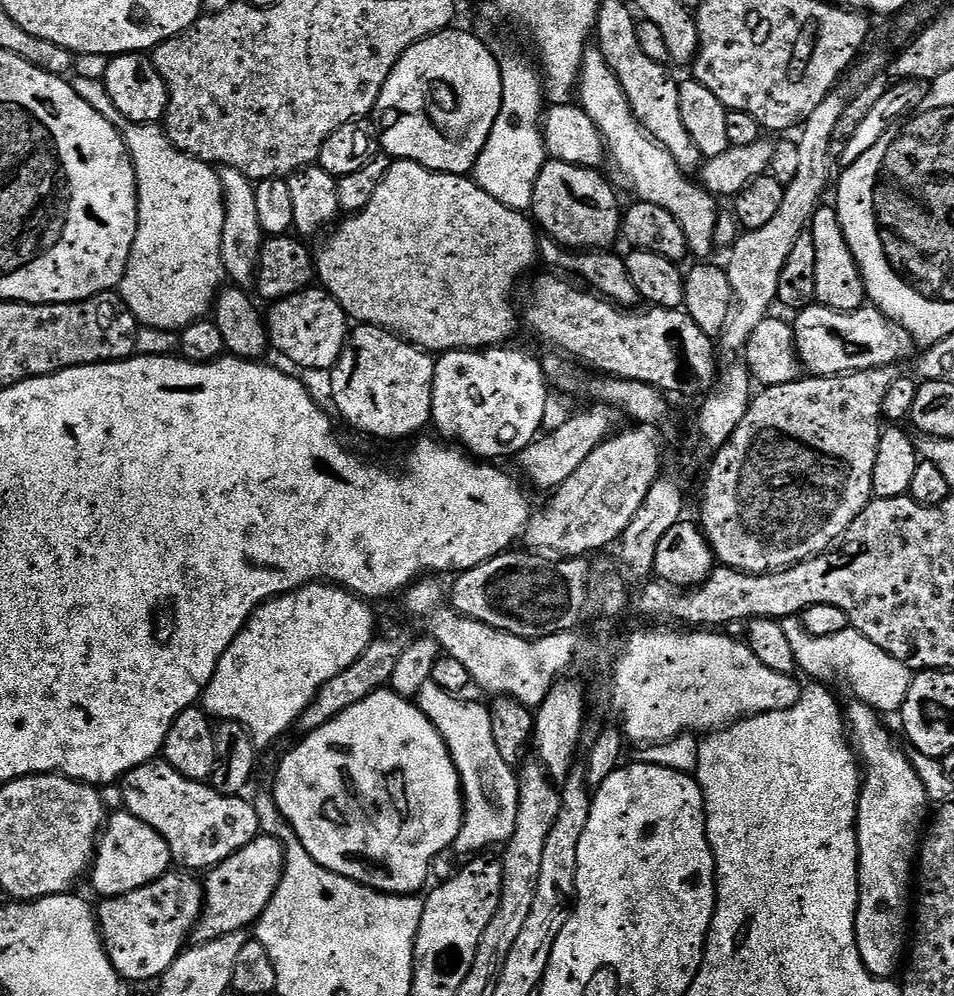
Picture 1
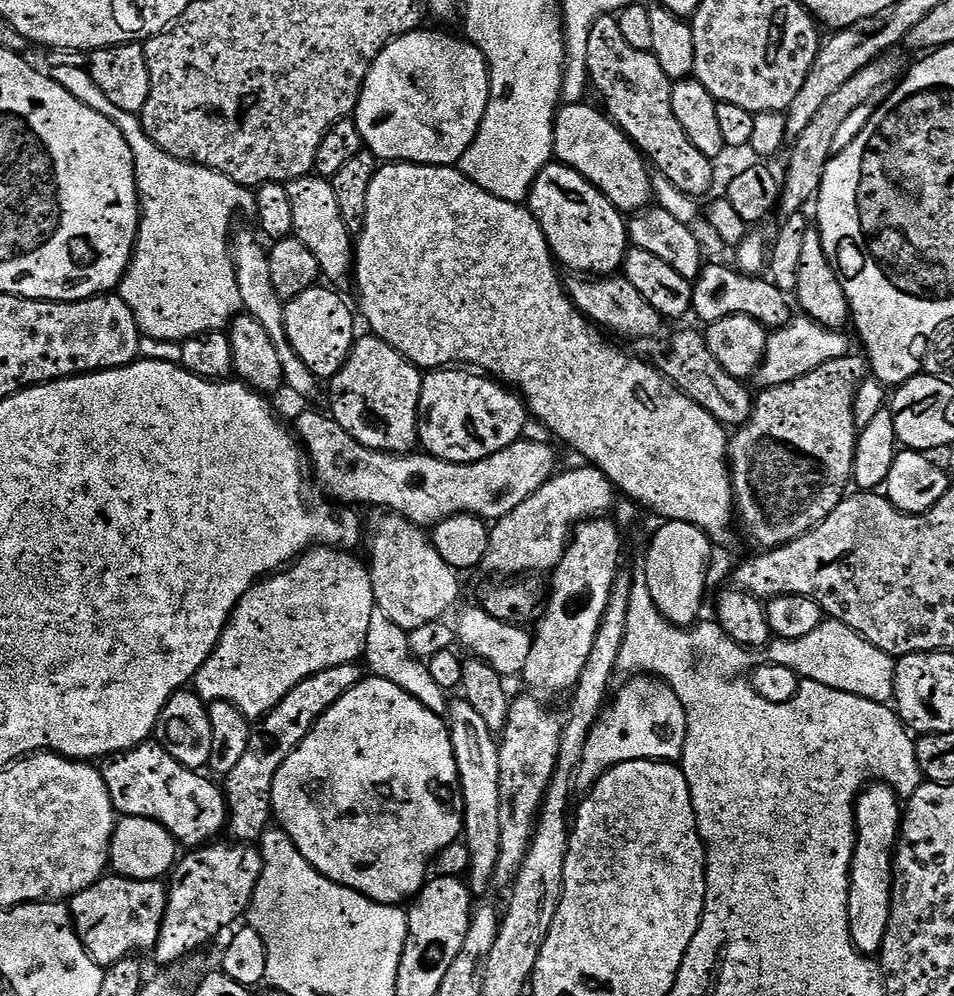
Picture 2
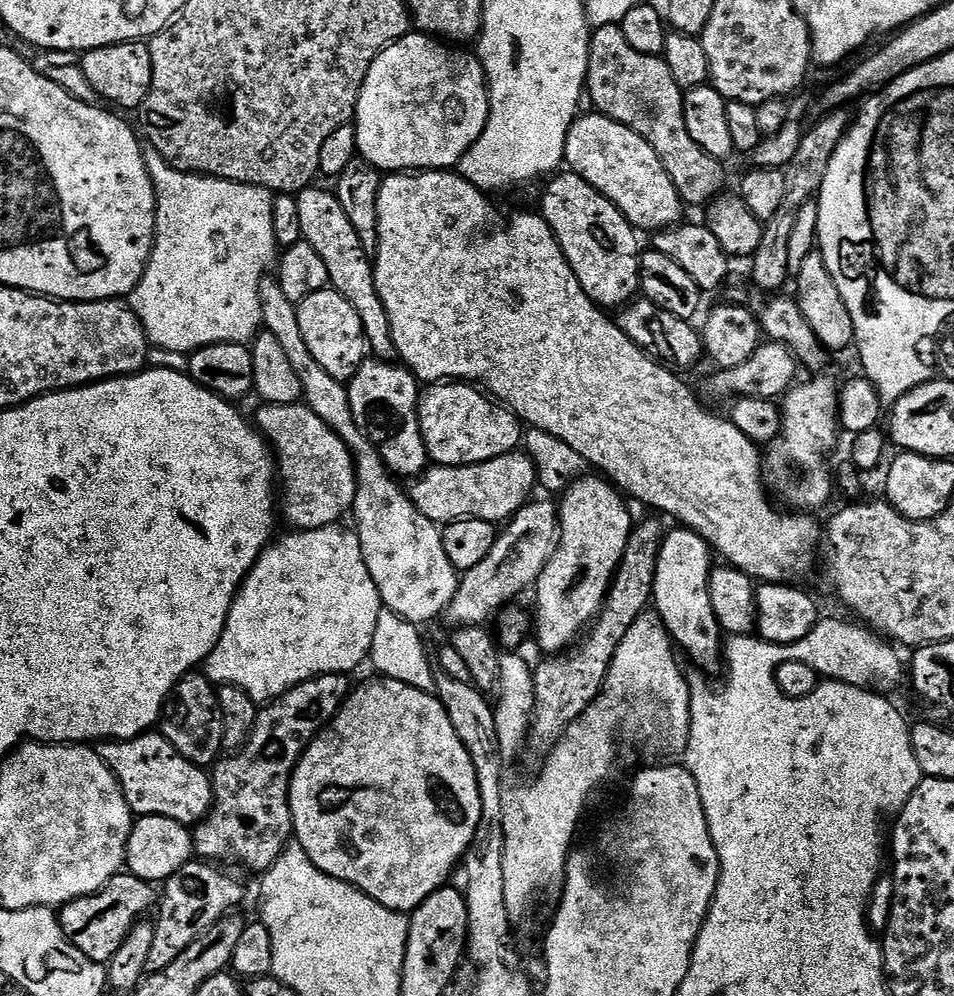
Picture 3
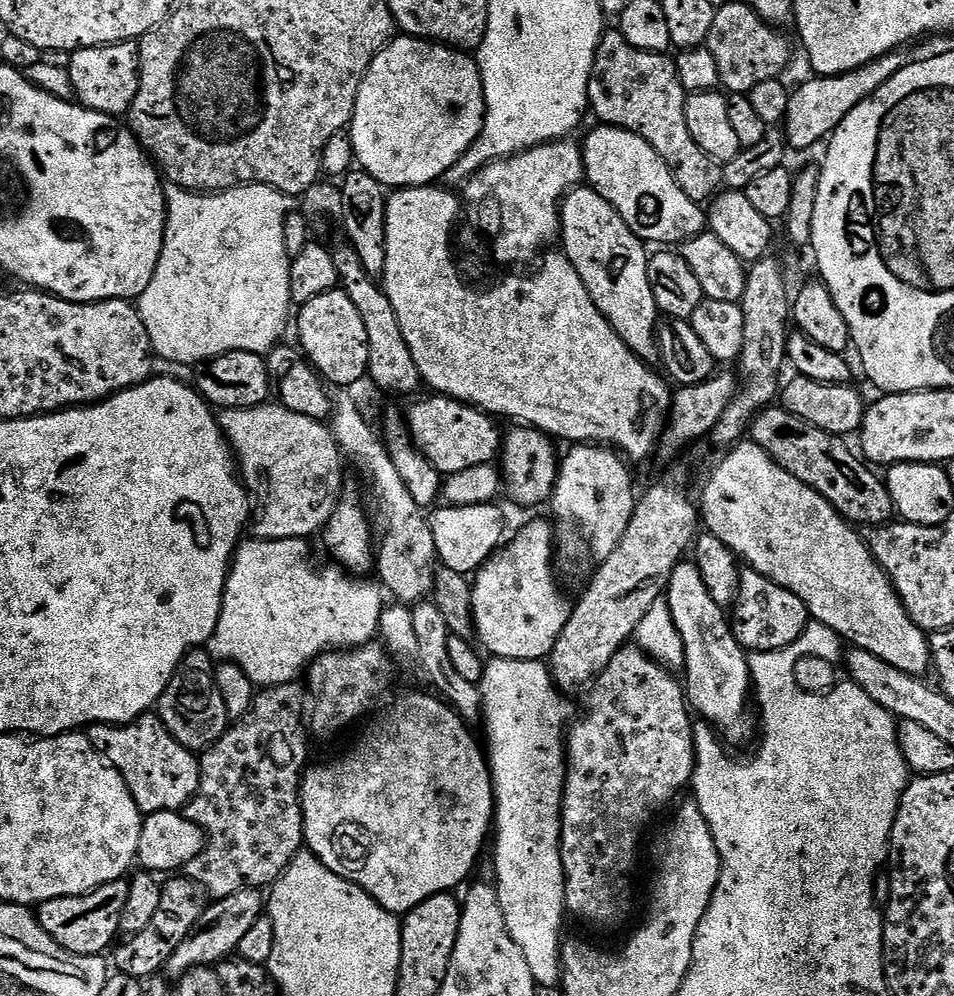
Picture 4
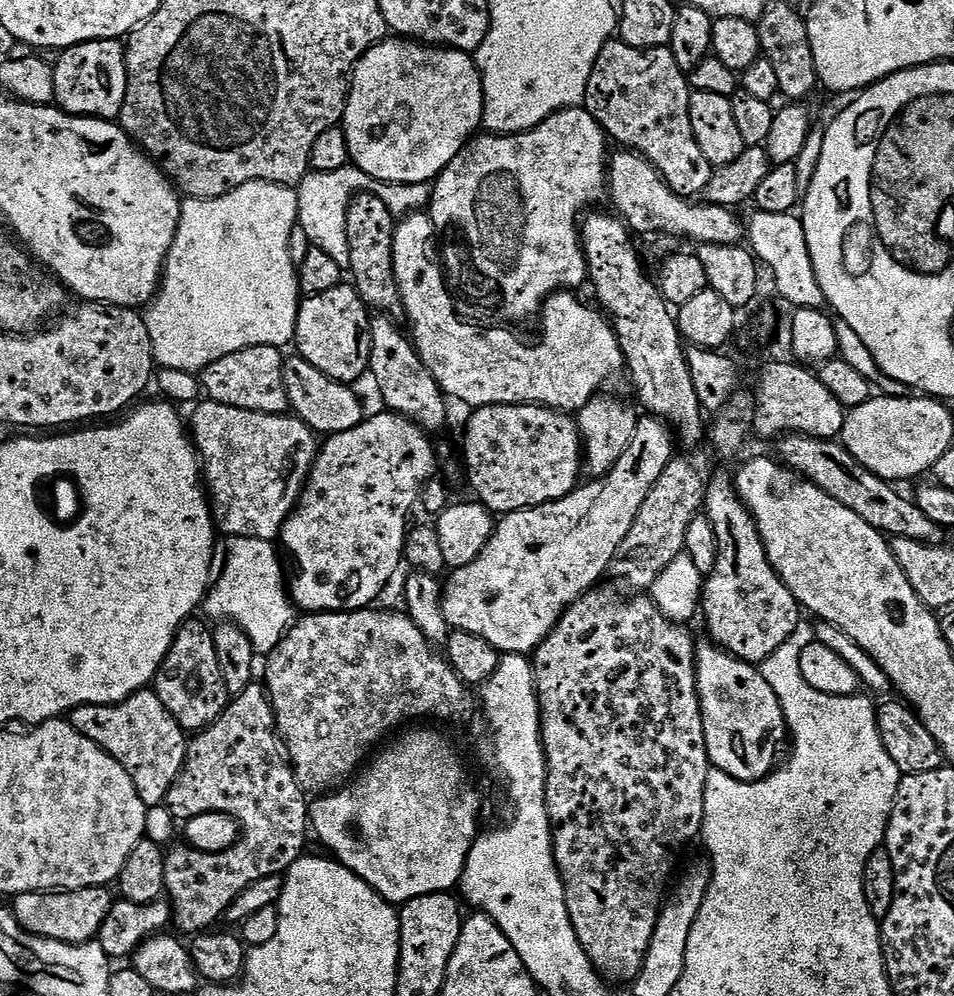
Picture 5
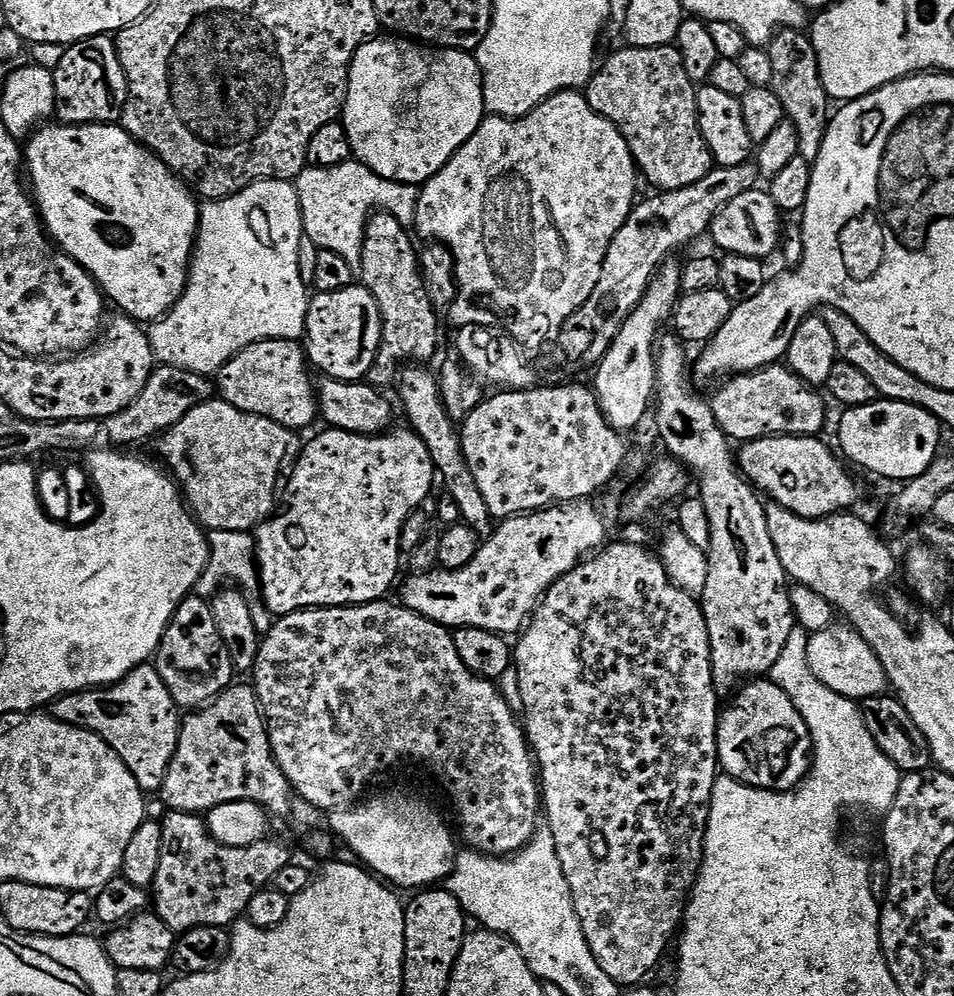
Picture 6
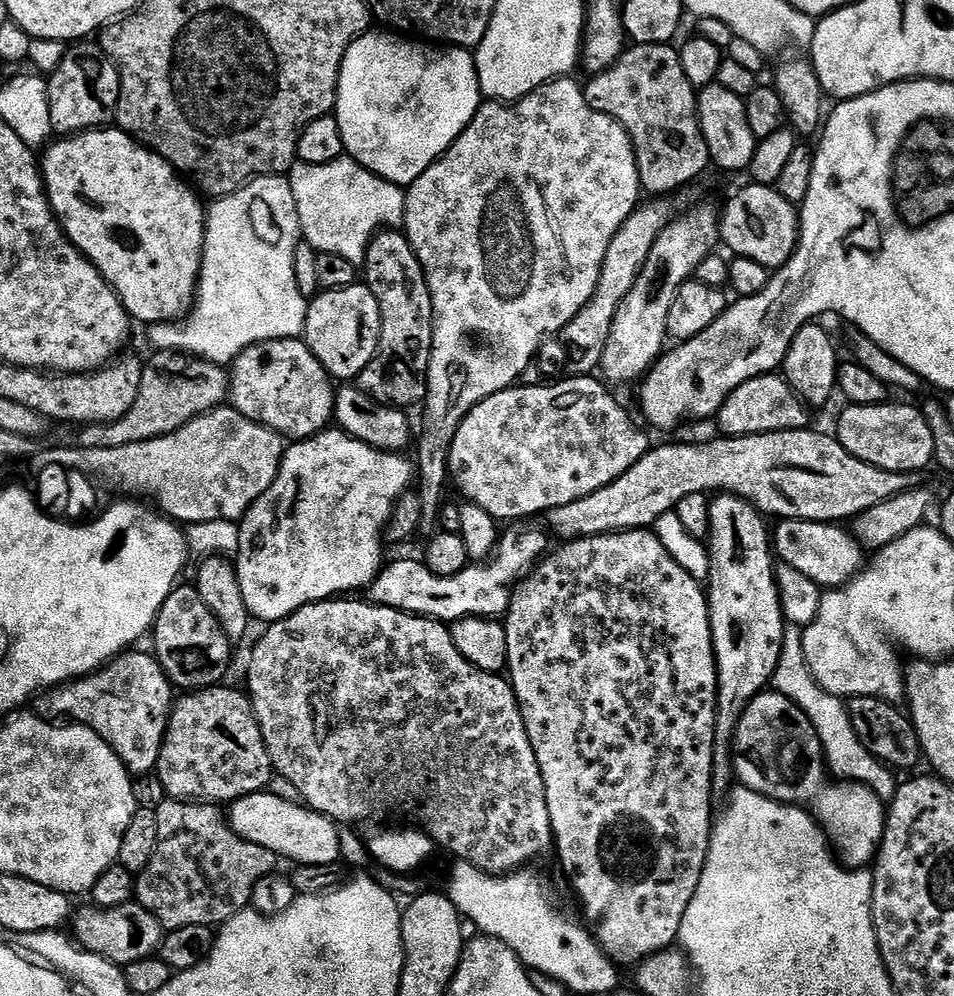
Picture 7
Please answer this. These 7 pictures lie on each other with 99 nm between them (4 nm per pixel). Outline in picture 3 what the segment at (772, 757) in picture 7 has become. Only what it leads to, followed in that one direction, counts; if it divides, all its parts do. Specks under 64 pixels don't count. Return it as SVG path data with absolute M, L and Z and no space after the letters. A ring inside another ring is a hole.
M683 526L677 527L675 530L677 532L670 533L669 531L667 535L663 537L661 542L660 553L657 556L657 570L653 582L651 603L654 605L656 613L662 618L664 625L667 626L668 632L671 634L673 641L675 641L681 649L684 647L685 650L688 651L689 658L696 664L712 664L715 660L719 661L722 656L722 633L720 631L718 618L714 618L714 606L710 606L710 586L708 585L708 577L711 576L714 567L714 561L708 557L708 552L710 553L710 545L707 544L698 533L689 532L688 529Z

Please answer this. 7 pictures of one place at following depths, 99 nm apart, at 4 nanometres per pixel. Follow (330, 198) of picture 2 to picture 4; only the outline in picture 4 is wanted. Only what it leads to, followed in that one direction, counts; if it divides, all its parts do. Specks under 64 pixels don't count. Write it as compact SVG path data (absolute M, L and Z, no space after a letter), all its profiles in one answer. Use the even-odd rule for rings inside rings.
M344 242L341 248L331 249L334 267L338 270L339 287L354 302L362 322L366 322L366 342L370 342L370 358L368 359L369 381L373 380L384 392L416 392L422 388L420 371L414 366L414 354L410 354L410 346L406 346L406 338L402 338L402 326L398 326L398 314L394 314L394 306L390 306L390 298L386 298L383 287L372 281L373 273L358 258L352 245Z

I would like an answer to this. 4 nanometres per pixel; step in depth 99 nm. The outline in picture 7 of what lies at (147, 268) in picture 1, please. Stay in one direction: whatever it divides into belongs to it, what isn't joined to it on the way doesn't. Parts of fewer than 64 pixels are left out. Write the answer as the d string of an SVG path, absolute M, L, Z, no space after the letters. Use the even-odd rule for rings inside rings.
M287 175L257 176L256 179L239 188L234 194L213 199L207 205L204 217L204 257L200 263L200 283L196 286L194 307L187 313L183 322L151 325L147 329L148 336L152 339L153 345L151 347L156 350L186 352L190 356L198 356L202 360L209 360L212 364L228 366L231 365L238 354L242 354L242 350L246 350L250 346L261 344L267 340L291 340L299 337L304 330L309 306L309 301L302 294L302 290L298 290L298 282L294 282L294 250L301 242L298 206L294 206L294 190L290 190L290 182Z

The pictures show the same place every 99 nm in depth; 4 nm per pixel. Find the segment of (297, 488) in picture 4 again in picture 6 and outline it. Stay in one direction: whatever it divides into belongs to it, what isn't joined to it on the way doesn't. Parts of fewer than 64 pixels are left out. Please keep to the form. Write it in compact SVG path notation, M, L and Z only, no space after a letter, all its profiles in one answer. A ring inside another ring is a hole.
M209 398L159 437L159 459L179 484L188 511L201 528L252 532L277 507L280 467L288 451L297 447L296 436L270 418L246 414L225 400Z

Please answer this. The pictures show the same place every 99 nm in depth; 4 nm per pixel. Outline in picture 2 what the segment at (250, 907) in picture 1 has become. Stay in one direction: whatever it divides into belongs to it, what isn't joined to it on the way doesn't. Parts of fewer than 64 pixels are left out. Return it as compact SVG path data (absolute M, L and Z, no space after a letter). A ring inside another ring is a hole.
M212 842L181 855L170 873L168 905L162 918L158 942L154 949L160 964L172 964L212 940L223 928L231 929L243 912L249 911L256 883L264 869L259 847L251 843Z

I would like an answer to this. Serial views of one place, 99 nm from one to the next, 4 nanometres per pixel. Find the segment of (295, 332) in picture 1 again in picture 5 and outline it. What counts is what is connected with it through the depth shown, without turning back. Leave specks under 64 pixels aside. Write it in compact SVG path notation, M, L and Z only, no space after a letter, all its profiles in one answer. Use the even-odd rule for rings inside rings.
M342 282L326 294L301 299L296 319L295 351L310 366L322 370L331 380L355 385L360 375L369 371L372 362L370 309L351 283Z

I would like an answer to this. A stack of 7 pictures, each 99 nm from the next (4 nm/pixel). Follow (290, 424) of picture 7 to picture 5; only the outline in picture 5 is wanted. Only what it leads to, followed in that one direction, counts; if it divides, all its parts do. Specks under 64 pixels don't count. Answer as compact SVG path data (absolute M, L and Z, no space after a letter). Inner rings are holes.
M254 346L218 358L202 373L202 392L219 404L229 404L242 410L266 414L284 414L289 411L288 395L284 385L285 353L274 346Z

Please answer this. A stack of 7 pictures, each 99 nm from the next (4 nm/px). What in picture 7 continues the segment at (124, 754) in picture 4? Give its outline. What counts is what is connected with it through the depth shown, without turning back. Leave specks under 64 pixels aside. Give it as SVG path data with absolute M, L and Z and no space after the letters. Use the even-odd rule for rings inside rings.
M125 650L114 660L108 661L103 668L98 668L88 676L80 676L76 680L68 680L65 684L57 684L55 688L41 691L35 697L35 715L43 716L53 722L68 721L81 724L94 734L98 734L118 754L118 758L128 769L136 774L148 774L158 762L158 754L164 745L164 732L168 729L168 714L174 703L174 685L160 666L155 655L137 650Z

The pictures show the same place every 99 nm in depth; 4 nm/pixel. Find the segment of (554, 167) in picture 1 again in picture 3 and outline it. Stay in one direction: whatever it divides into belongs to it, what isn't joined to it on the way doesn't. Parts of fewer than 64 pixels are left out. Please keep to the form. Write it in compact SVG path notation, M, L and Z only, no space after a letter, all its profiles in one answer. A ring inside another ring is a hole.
M561 171L548 182L539 211L584 293L604 310L616 310L629 303L640 292L642 247L636 241L637 229L605 196L598 194L594 186L587 184L575 172Z

